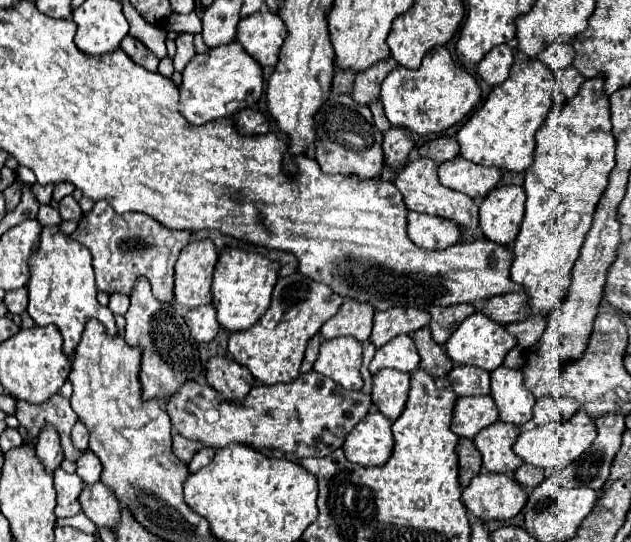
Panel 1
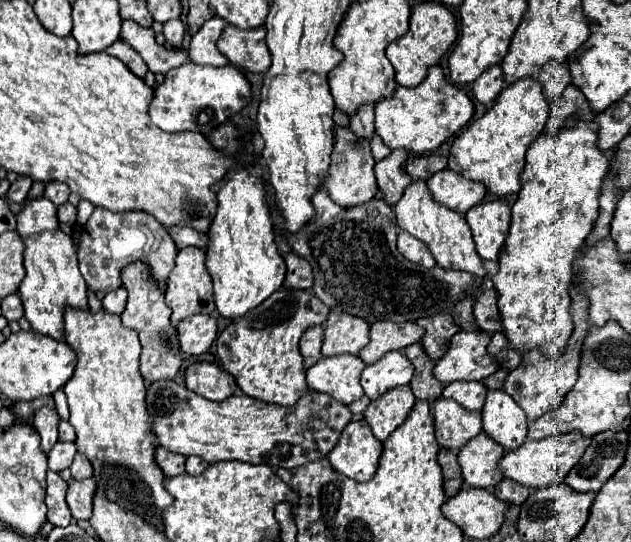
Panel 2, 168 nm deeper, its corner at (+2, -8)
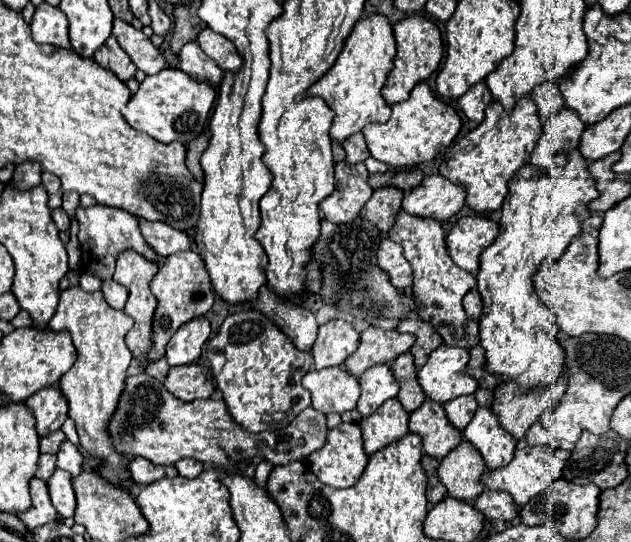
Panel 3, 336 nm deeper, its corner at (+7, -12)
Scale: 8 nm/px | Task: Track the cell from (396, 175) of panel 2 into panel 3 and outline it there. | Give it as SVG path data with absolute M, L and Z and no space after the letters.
M379 188L365 204L365 220L379 228L381 234L387 234L395 222L397 212L401 210L403 192L399 188Z

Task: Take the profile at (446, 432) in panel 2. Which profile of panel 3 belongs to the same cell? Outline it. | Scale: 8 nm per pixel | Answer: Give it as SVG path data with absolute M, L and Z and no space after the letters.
M425 400L417 410L411 412L409 432L421 436L423 452L437 460L445 458L451 448L463 440L463 434L457 428L451 428L443 406L431 400Z

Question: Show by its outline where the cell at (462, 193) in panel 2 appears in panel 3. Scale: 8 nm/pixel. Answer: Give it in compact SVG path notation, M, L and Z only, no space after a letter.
M427 176L417 188L403 196L403 210L413 216L449 220L465 206L465 190L443 176Z

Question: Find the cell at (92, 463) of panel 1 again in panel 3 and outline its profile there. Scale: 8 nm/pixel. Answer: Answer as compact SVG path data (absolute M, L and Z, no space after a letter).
M65 440L57 452L57 468L67 470L71 476L77 476L83 468L83 462L85 458L81 456L81 452L69 440Z

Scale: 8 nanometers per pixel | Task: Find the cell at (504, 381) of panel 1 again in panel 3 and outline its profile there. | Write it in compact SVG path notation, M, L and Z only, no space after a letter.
M479 408L475 412L469 426L463 430L463 438L479 450L489 470L503 468L509 460L513 460L517 440L507 436L507 432L499 426L497 416L489 408Z

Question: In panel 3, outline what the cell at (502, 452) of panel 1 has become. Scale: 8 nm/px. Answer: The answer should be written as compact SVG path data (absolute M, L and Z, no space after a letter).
M461 440L457 448L453 448L437 468L437 476L447 488L449 496L457 500L475 500L479 492L483 492L481 474L485 466L475 448L467 440Z

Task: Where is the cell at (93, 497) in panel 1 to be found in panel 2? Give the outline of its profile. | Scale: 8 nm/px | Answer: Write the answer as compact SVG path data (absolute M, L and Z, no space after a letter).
M92 478L88 480L68 480L68 494L66 502L70 506L70 512L76 520L88 520L92 516L92 500L98 486Z

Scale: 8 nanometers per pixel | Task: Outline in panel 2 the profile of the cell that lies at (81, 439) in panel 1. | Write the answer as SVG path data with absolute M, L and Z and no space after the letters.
M56 442L56 446L48 454L48 468L54 472L70 468L74 456L76 456L76 444L74 442Z

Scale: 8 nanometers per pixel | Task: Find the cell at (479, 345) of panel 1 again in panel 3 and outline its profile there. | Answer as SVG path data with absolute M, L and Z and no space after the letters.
M443 344L437 350L433 350L427 364L417 372L417 380L419 380L419 386L425 392L425 396L439 404L445 404L457 396L473 394L477 390L477 384L475 384L475 380L471 380L471 376L465 376L465 372L463 372L463 368L467 366L467 360L469 360L469 350L465 350L465 348L451 348L451 346Z

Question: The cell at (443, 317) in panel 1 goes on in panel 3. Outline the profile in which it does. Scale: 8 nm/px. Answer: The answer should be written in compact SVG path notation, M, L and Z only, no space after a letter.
M405 318L399 322L397 326L397 332L409 332L409 334L415 334L415 344L411 346L411 354L415 358L415 366L417 370L427 362L429 354L439 348L443 344L441 336L435 332L435 328L419 318Z

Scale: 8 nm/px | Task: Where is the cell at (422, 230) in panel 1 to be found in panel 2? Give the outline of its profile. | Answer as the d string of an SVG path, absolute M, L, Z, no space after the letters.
M400 230L400 232L398 232L398 252L400 252L404 258L408 258L408 260L412 260L412 262L416 262L416 264L422 264L422 266L426 266L426 268L436 266L436 260L434 260L434 256L428 252L428 246L426 246L422 240L412 238L406 230Z

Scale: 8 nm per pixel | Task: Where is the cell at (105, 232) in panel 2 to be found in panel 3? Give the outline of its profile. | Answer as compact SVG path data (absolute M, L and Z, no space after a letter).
M95 204L91 208L83 208L77 206L75 212L77 220L79 220L79 244L81 244L81 258L83 258L83 268L93 272L95 276L99 276L101 280L109 280L113 278L115 272L115 260L117 254L133 248L139 254L143 254L145 258L157 262L157 254L147 246L147 242L141 236L139 230L139 220L135 216L131 216L129 212L123 212L119 208L111 208L111 206L101 206Z

